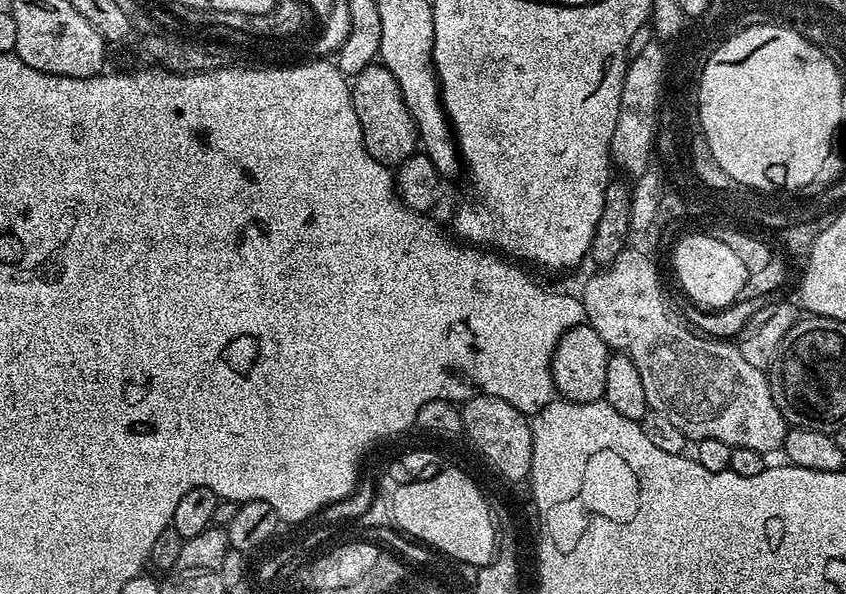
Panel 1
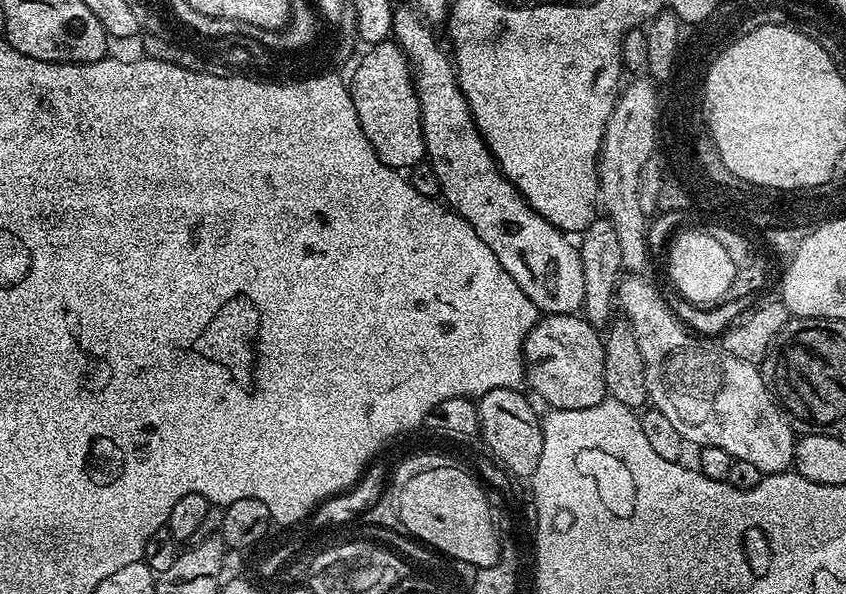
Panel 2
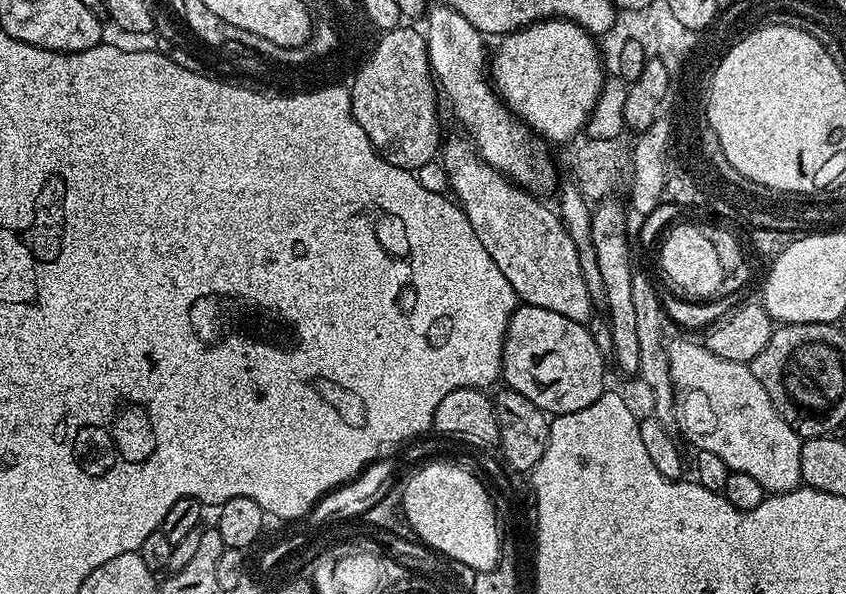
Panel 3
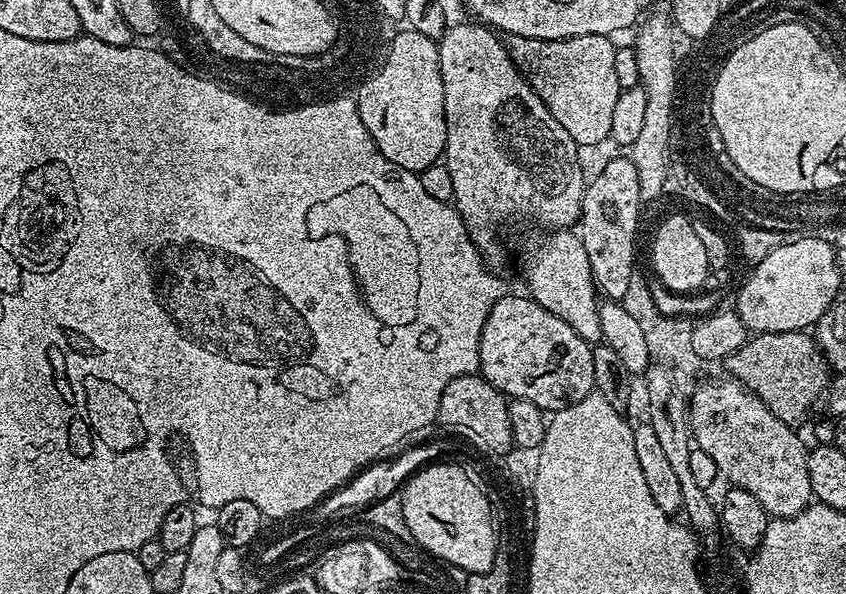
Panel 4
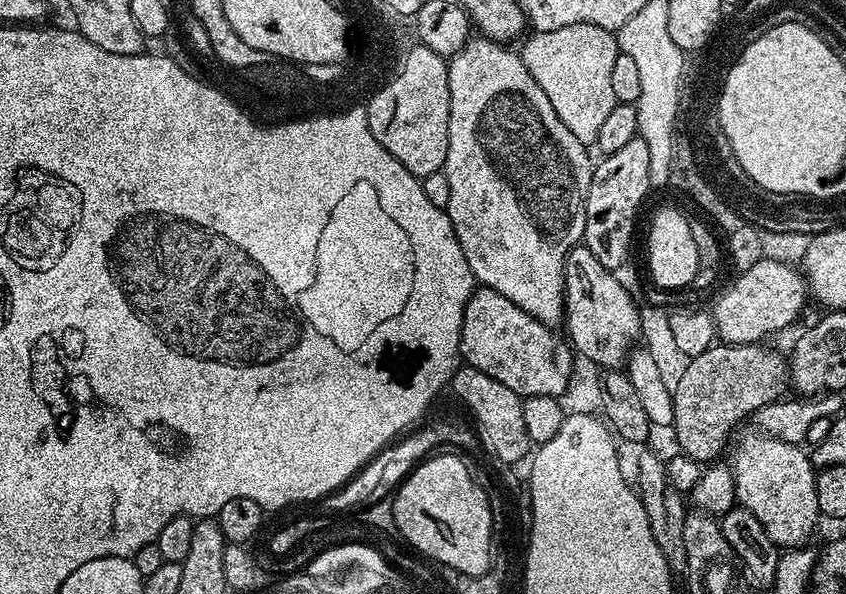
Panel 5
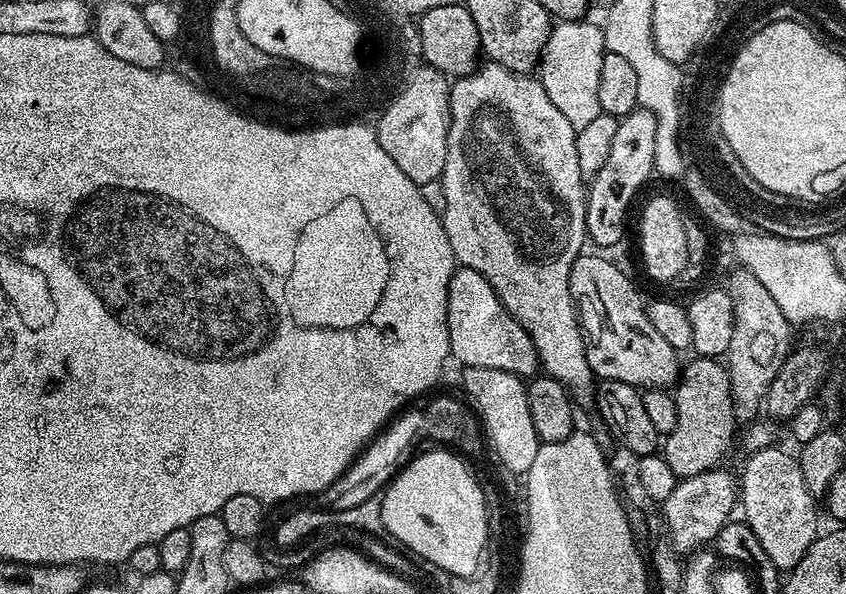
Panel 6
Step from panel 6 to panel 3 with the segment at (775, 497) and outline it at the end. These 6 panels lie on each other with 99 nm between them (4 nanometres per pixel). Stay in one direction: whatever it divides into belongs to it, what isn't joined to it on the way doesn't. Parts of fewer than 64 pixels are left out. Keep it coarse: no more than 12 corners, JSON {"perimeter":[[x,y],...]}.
{"perimeter":[[666,344],[693,449],[765,493],[801,487],[802,438],[751,367]]}

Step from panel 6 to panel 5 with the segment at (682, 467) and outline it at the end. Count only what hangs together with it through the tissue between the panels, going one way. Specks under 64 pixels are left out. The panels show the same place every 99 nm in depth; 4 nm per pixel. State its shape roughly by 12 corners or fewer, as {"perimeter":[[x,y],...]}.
{"perimeter":[[717,342],[672,389],[683,455],[715,461],[789,391],[785,353]]}

